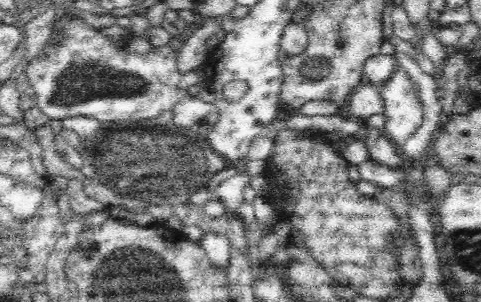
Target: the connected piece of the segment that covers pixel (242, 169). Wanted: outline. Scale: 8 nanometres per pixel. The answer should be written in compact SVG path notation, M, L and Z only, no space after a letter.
M247 159L239 160L233 164L237 170L237 174L223 181L215 188L213 196L223 203L225 211L236 213L237 209L243 202L243 188L249 186L249 182L253 176L246 174Z

